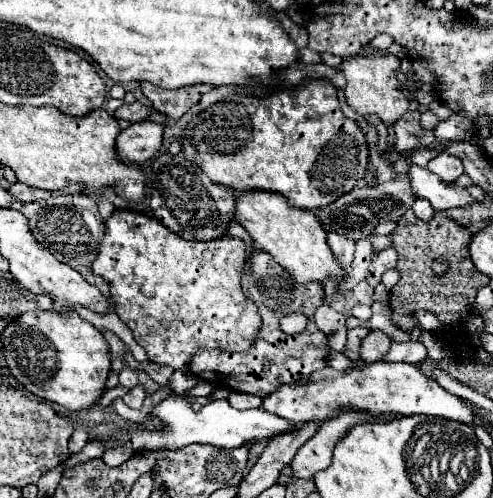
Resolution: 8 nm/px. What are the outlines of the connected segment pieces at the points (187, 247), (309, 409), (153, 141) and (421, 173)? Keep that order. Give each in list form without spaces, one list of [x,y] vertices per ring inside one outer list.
[[[115,210],[105,226],[107,230],[93,262],[93,272],[109,282],[115,314],[133,332],[135,342],[145,348],[149,362],[189,370],[191,358],[199,350],[245,352],[249,348],[261,326],[261,316],[257,306],[241,290],[241,268],[247,258],[241,238],[223,236],[209,242],[183,240],[157,218],[133,210]]]
[[[373,362],[361,364],[349,370],[335,370],[325,366],[323,370],[313,372],[309,378],[287,384],[269,394],[263,400],[263,408],[271,414],[277,414],[293,424],[303,424],[309,420],[327,420],[335,408],[353,408],[353,410],[369,410],[371,414],[427,414],[427,416],[443,416],[449,420],[459,420],[463,424],[473,424],[475,414],[451,392],[441,388],[435,380],[423,376],[415,364],[405,362]]]
[[[135,122],[127,130],[121,130],[115,142],[115,152],[119,160],[131,164],[143,164],[151,156],[155,156],[161,148],[163,124],[157,122]]]
[[[413,164],[409,170],[409,184],[411,184],[413,194],[417,198],[429,200],[435,210],[467,206],[467,204],[475,202],[475,198],[471,198],[465,188],[445,182],[437,174],[433,174],[427,168],[421,168],[417,164]]]

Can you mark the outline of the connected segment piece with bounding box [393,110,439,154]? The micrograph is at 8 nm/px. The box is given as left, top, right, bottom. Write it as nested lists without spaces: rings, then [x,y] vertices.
[[[407,110],[393,126],[395,136],[397,136],[397,144],[395,150],[397,152],[409,152],[413,148],[429,148],[429,150],[437,150],[439,144],[436,142],[434,130],[425,131],[423,126],[419,124],[419,116],[415,114],[415,110]]]

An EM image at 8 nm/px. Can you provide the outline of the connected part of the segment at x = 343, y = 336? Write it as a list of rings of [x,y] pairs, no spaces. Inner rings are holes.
[[[323,304],[317,312],[315,312],[315,324],[317,328],[327,336],[327,344],[331,350],[341,352],[345,348],[347,342],[347,316],[339,314],[337,310],[329,308],[327,304]]]

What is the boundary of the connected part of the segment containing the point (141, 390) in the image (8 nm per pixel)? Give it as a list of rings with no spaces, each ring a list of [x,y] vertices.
[[[137,384],[137,386],[133,386],[133,388],[123,396],[123,402],[125,402],[129,408],[141,410],[145,394],[147,394],[147,392],[145,392],[145,386],[143,386],[143,384]]]

